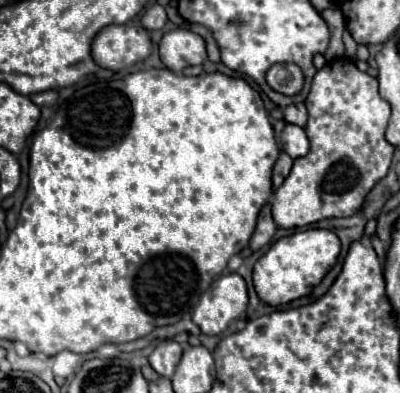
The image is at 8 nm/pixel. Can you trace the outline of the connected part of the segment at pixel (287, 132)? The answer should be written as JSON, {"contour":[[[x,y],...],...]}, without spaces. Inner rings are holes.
{"contour":[[[286,123],[282,135],[280,135],[280,141],[284,145],[284,151],[292,157],[292,159],[298,159],[302,155],[308,153],[308,139],[306,139],[306,133],[302,127],[298,125],[292,125],[292,123]]]}

